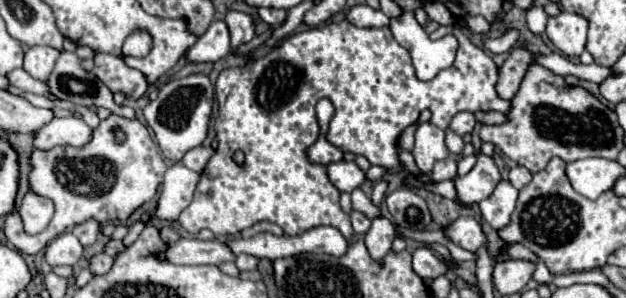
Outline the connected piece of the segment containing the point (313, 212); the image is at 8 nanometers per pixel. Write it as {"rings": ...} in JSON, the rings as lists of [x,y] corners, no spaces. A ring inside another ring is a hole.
{"rings":[[[348,19],[340,23],[328,23],[324,29],[308,29],[304,33],[290,35],[276,49],[262,59],[244,65],[242,71],[237,68],[224,70],[216,79],[216,97],[220,103],[220,113],[214,123],[218,149],[208,161],[202,177],[198,181],[194,201],[180,213],[178,223],[190,231],[198,233],[208,227],[218,237],[236,237],[242,229],[252,227],[260,221],[270,221],[282,227],[286,235],[300,235],[308,229],[320,225],[332,225],[352,237],[352,225],[346,213],[340,209],[340,191],[328,181],[328,173],[322,165],[312,165],[306,157],[308,145],[320,137],[320,127],[316,119],[316,103],[320,99],[330,99],[334,103],[334,117],[326,131],[326,139],[342,151],[352,151],[354,155],[370,157],[370,165],[380,165],[388,173],[400,173],[402,161],[398,157],[398,139],[408,125],[418,121],[418,115],[424,109],[432,111],[432,123],[440,129],[446,129],[450,119],[458,111],[500,111],[508,109],[508,101],[496,97],[494,83],[498,77],[496,63],[486,55],[484,49],[474,45],[468,35],[458,27],[438,27],[431,34],[432,39],[440,39],[452,33],[458,39],[458,53],[452,67],[440,71],[432,81],[420,81],[414,73],[414,65],[404,47],[396,43],[388,27],[382,29],[360,29]],[[242,151],[246,155],[244,171],[234,171],[232,155]]]}

